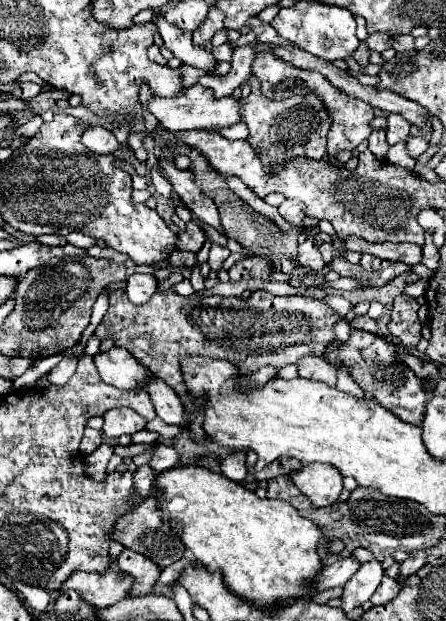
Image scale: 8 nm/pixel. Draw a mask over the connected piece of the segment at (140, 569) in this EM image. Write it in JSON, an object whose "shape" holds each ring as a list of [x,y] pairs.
{"shape":[[[124,548],[122,554],[118,556],[118,564],[120,564],[122,572],[134,576],[134,586],[130,590],[132,596],[150,594],[152,586],[156,584],[160,572],[162,572],[156,562],[152,562],[150,558],[144,558],[144,554],[138,554],[128,548]]]}

